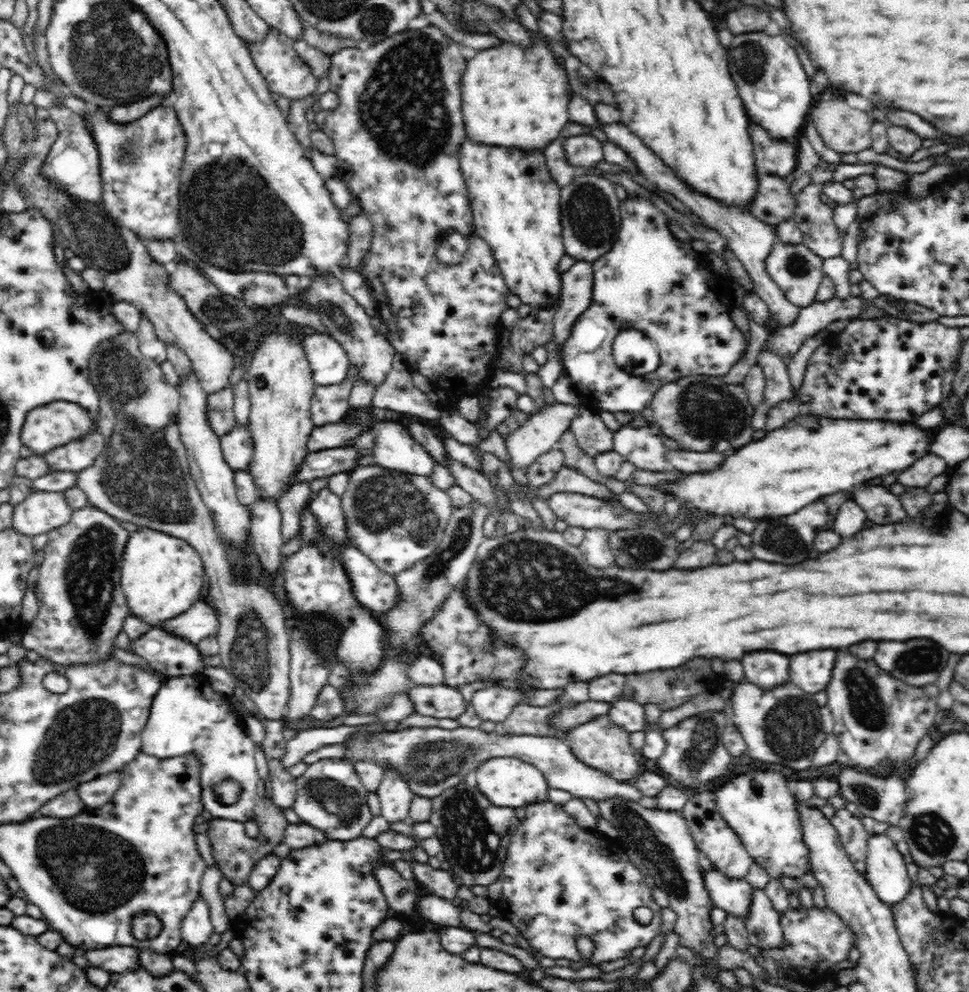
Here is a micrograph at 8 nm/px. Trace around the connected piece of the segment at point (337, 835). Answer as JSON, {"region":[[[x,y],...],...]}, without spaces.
{"region":[[[322,759],[315,764],[308,765],[308,769],[296,780],[298,788],[297,798],[292,809],[300,818],[300,823],[308,824],[323,833],[324,838],[341,841],[352,840],[361,836],[373,816],[367,804],[369,792],[366,791],[353,764],[344,759]]]}

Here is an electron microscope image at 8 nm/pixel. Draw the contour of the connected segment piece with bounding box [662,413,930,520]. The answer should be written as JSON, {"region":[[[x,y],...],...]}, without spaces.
{"region":[[[803,413],[784,426],[768,431],[762,439],[752,440],[750,444],[742,446],[736,454],[728,456],[716,470],[682,474],[682,478],[676,484],[664,484],[662,489],[672,493],[668,499],[679,499],[686,507],[691,506],[704,513],[721,517],[730,514],[733,518],[746,516],[760,520],[766,517],[786,516],[818,500],[820,496],[843,493],[842,490],[851,491],[871,478],[886,476],[912,466],[912,462],[920,460],[930,452],[930,440],[926,440],[922,432],[928,430],[916,428],[910,421],[830,419]]]}

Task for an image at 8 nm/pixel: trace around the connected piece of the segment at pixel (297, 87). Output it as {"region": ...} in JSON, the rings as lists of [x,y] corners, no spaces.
{"region":[[[268,26],[262,40],[256,40],[255,43],[246,45],[275,97],[285,96],[291,100],[296,100],[314,93],[317,85],[316,77],[314,77],[310,66],[298,56],[292,39],[286,33],[276,29],[274,26]]]}

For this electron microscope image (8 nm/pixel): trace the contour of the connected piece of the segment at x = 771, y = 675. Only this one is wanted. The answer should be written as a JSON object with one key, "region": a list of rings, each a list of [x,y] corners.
{"region":[[[754,652],[742,658],[745,680],[768,689],[789,682],[790,655],[776,652]]]}

